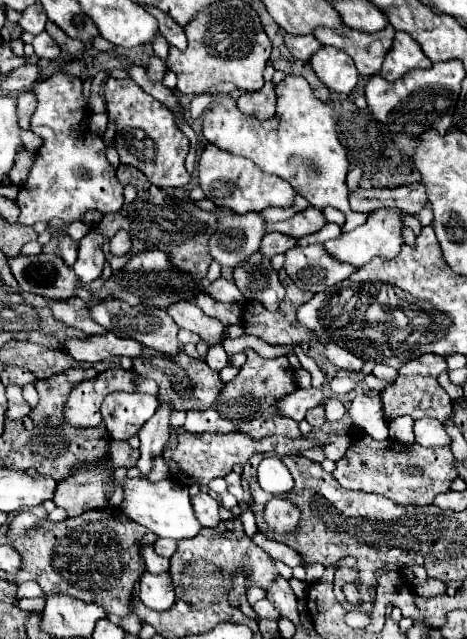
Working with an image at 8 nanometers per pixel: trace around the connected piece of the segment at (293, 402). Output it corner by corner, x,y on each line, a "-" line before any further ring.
310,388
310,390
296,390
292,394
286,394
286,398
278,400
278,412
286,418
292,418
296,422
304,420
306,410
318,406
324,402
324,392

